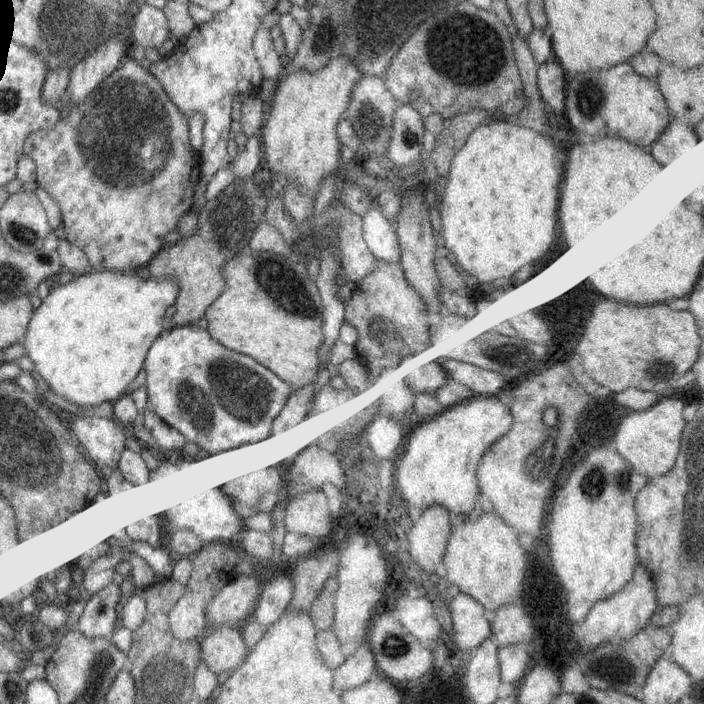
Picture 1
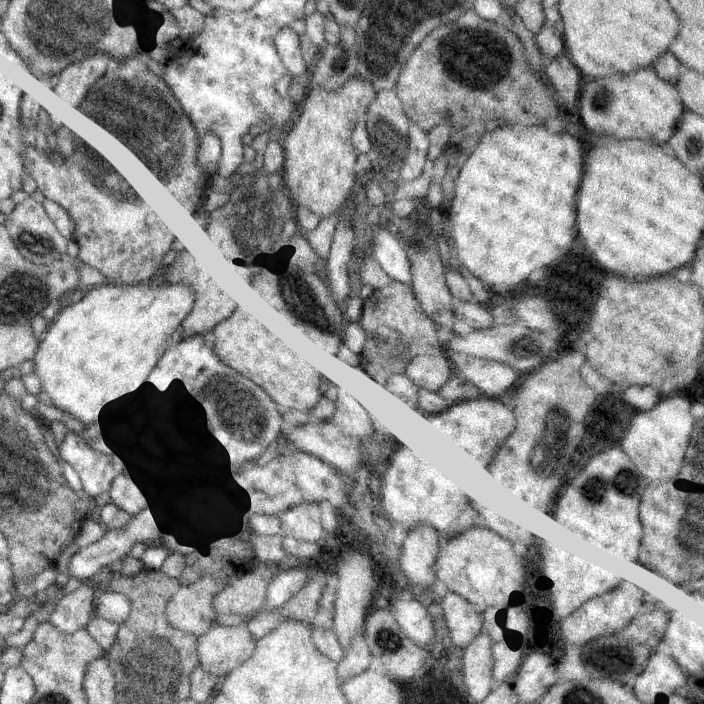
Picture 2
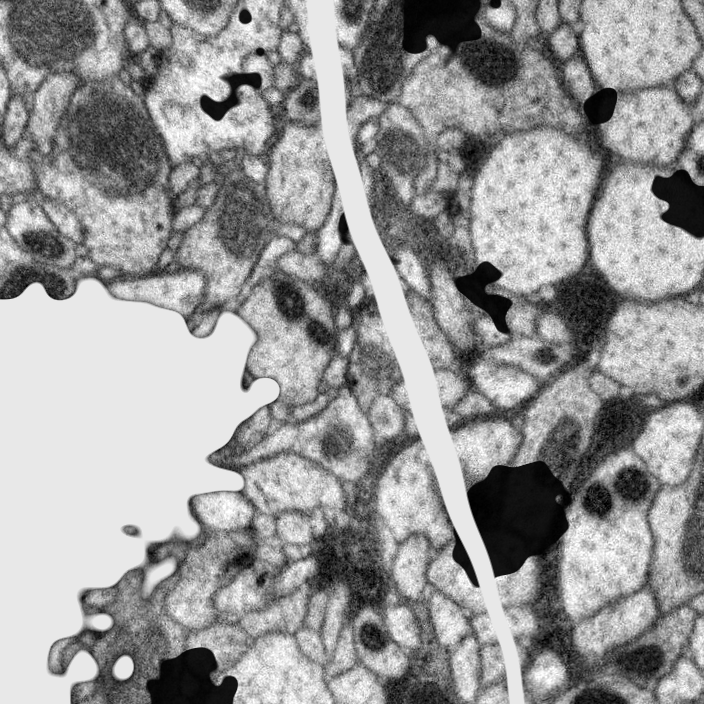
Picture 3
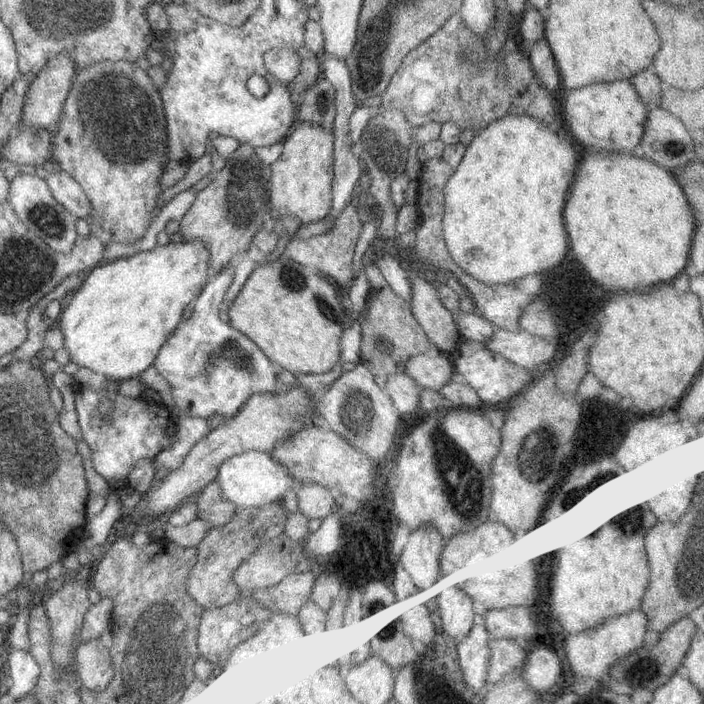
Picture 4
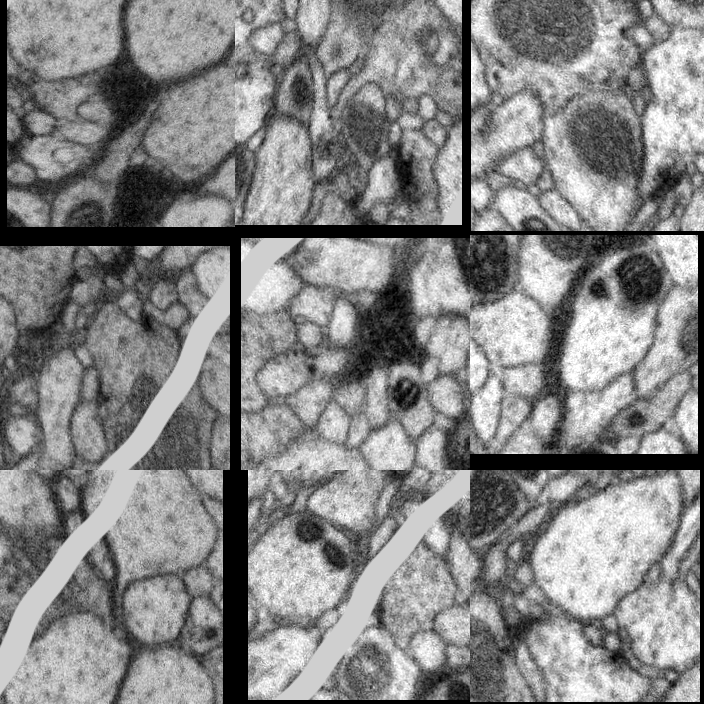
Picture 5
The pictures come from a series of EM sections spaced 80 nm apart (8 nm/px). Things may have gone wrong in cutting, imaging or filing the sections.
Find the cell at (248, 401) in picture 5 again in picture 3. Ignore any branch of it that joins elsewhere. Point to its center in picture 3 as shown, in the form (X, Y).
(206, 569)

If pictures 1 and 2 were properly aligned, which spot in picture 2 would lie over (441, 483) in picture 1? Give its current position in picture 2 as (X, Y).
(425, 497)

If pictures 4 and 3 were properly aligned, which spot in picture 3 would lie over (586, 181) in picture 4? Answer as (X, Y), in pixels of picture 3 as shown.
(615, 197)

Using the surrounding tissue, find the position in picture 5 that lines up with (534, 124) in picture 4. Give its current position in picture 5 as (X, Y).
(89, 620)

